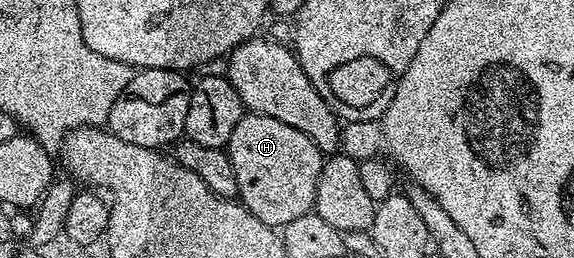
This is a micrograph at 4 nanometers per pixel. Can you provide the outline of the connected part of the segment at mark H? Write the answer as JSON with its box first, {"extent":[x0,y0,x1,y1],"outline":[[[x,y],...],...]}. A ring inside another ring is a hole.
{"extent":[226,113,325,229],"outline":[[[245,113],[238,125],[234,125],[234,133],[230,133],[226,150],[230,165],[234,165],[234,181],[239,202],[267,227],[283,229],[290,221],[309,214],[315,208],[318,177],[325,156],[316,147],[315,141],[306,137],[306,133],[298,133],[294,125],[286,125],[286,121],[274,121],[274,117]]]}

